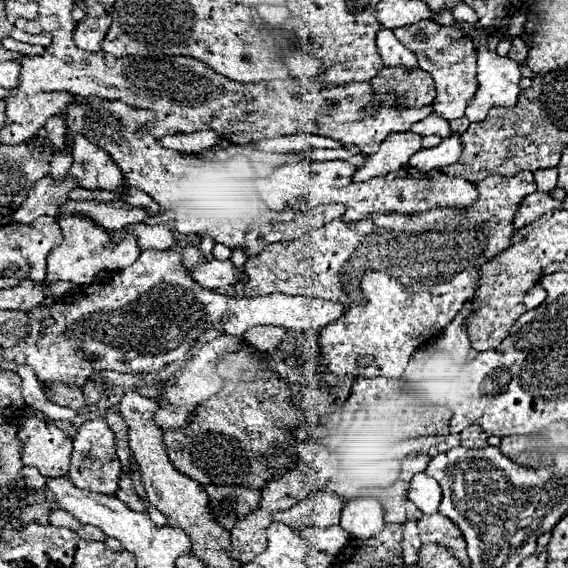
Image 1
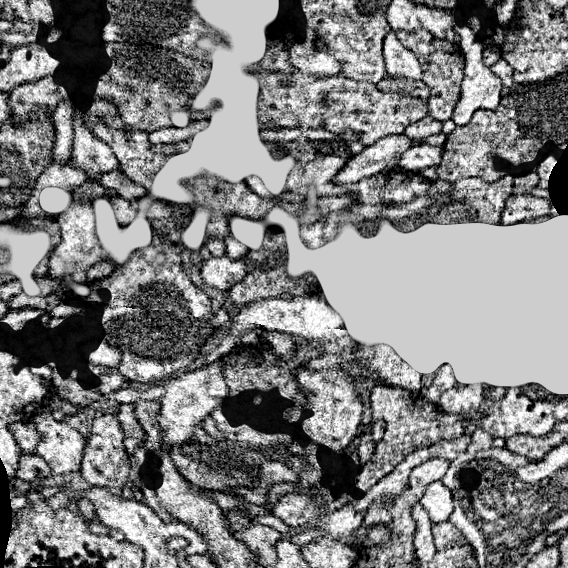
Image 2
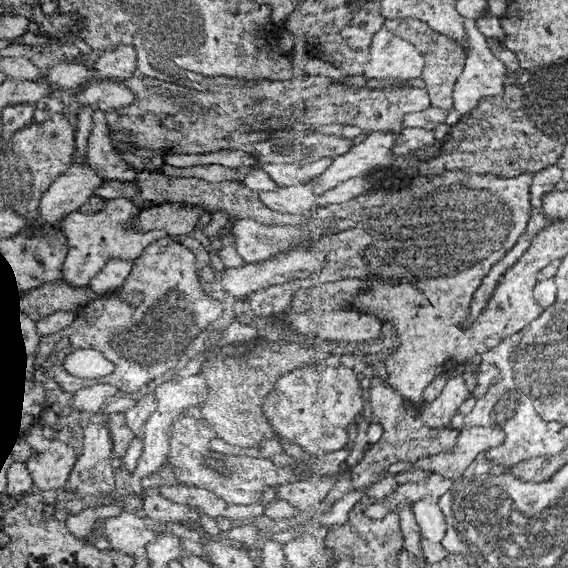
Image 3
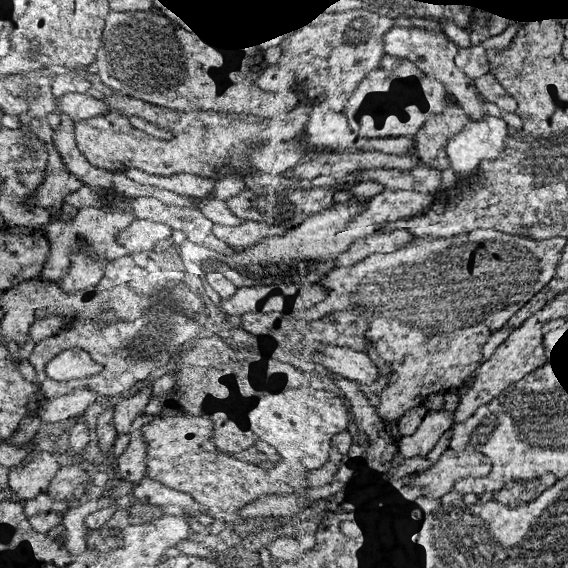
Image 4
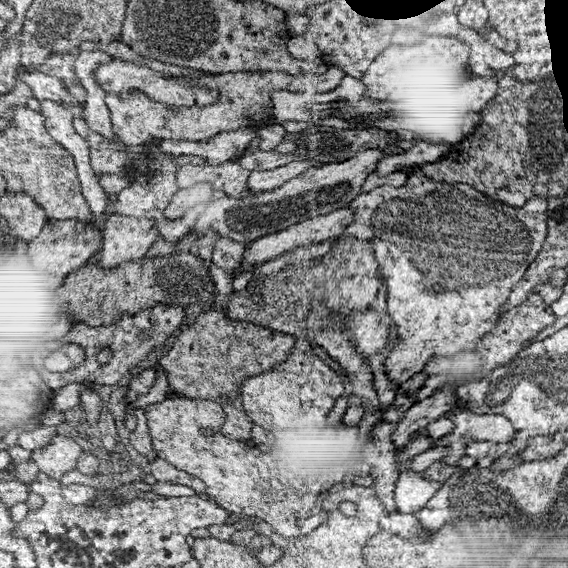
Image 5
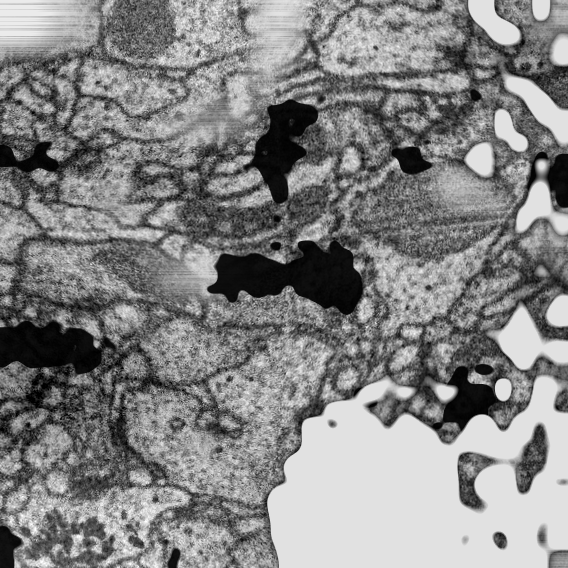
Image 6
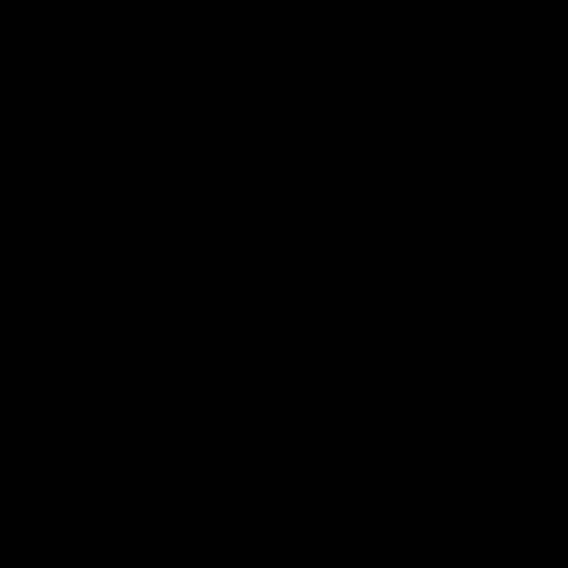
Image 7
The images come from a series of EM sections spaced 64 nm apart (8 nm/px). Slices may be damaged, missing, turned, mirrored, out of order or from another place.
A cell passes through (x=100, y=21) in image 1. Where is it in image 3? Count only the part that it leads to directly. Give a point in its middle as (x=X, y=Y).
(x=112, y=65)

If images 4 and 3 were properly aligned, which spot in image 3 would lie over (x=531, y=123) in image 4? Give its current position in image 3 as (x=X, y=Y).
(x=525, y=56)

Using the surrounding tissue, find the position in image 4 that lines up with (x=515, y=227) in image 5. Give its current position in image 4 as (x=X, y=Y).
(x=534, y=257)

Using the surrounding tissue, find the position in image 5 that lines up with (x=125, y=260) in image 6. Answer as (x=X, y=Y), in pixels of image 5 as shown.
(x=165, y=269)

